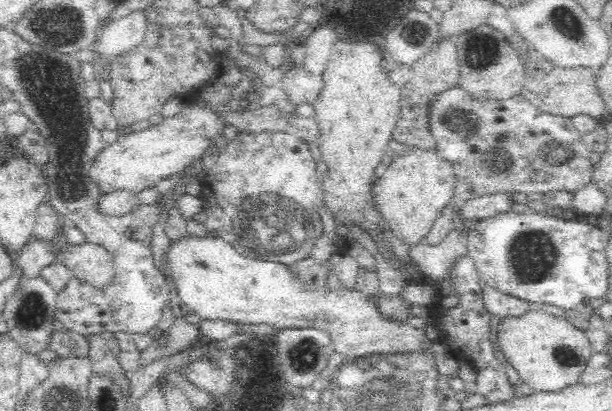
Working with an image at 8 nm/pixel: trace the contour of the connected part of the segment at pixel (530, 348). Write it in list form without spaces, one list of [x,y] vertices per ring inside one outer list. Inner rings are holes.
[[[526,312],[522,317],[502,318],[498,326],[497,340],[505,358],[519,373],[519,382],[527,384],[538,392],[540,390],[558,392],[566,384],[574,386],[581,382],[584,369],[594,354],[586,331],[576,328],[566,318],[554,318],[552,314],[544,314],[544,312]]]

